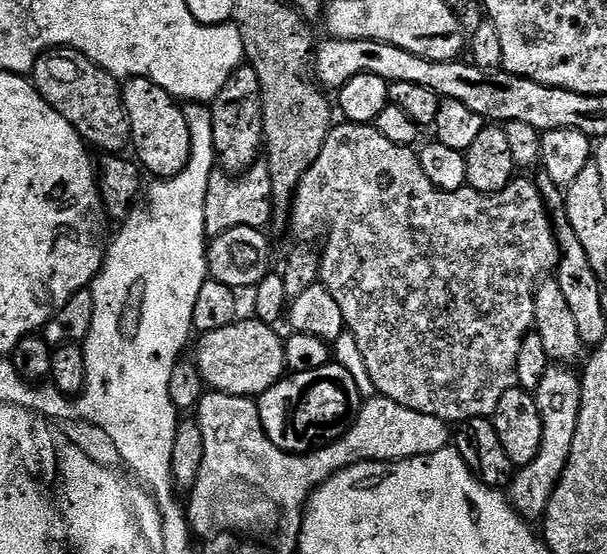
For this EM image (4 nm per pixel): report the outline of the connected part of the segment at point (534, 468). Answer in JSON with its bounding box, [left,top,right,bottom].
[508,366,582,522]

